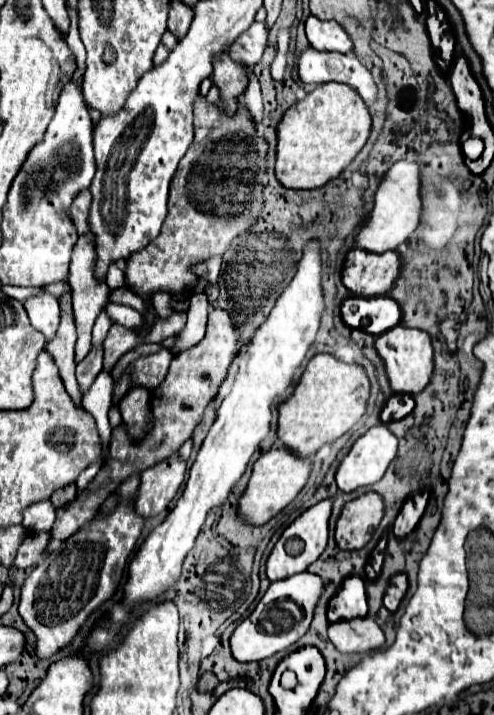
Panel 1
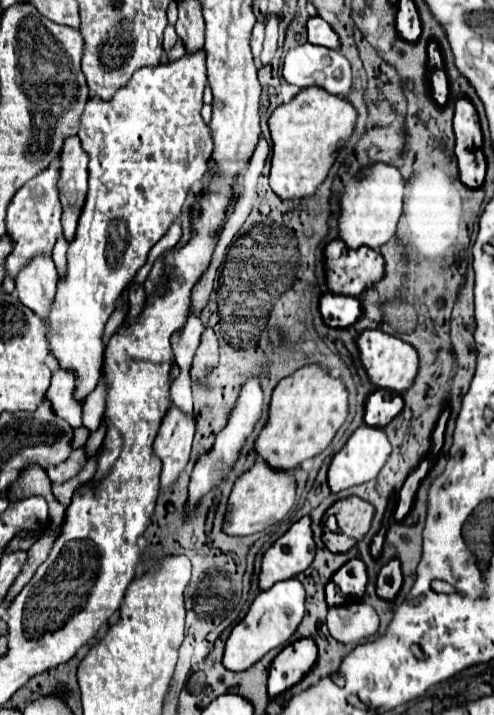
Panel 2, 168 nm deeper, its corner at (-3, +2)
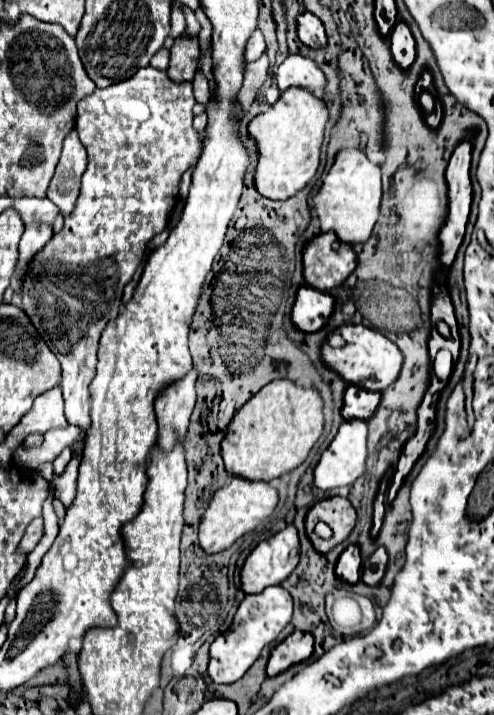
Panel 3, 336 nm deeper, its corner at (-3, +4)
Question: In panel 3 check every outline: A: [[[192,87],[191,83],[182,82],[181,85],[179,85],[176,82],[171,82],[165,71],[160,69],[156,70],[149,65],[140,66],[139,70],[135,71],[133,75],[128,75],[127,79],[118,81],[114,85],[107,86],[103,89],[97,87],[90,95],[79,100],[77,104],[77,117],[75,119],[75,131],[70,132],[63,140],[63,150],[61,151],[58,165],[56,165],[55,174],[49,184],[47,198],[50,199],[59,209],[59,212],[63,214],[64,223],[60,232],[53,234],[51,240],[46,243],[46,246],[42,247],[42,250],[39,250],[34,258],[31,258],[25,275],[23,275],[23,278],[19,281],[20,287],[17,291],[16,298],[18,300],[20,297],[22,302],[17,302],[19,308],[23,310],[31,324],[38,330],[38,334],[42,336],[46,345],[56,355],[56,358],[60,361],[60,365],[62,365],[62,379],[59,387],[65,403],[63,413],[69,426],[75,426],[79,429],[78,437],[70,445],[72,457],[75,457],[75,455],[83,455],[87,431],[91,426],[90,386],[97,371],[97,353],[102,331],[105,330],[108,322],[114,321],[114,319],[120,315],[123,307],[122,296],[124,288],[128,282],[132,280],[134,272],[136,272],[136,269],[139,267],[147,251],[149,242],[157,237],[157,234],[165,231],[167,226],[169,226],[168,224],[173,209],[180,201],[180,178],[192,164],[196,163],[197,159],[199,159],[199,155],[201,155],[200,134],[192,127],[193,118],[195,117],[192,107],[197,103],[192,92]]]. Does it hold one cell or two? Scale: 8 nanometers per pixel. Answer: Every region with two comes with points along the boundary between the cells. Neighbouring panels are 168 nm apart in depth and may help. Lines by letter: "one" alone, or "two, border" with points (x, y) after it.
A: two, border (75, 130), (86, 152), (86, 167), (80, 179), (77, 198), (72, 209), (64, 217)

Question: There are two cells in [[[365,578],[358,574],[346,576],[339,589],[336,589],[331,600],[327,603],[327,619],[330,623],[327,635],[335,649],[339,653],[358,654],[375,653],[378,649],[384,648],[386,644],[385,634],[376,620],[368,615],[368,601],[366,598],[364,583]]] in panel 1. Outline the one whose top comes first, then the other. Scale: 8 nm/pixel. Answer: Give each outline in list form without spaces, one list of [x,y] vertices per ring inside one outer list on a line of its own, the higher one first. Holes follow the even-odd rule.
[[[352,574],[343,579],[341,587],[336,589],[327,603],[326,615],[329,623],[368,616],[364,581],[365,578],[358,574]]]
[[[368,615],[333,622],[328,626],[327,635],[339,653],[360,656],[375,653],[386,644],[383,629],[375,621]]]

